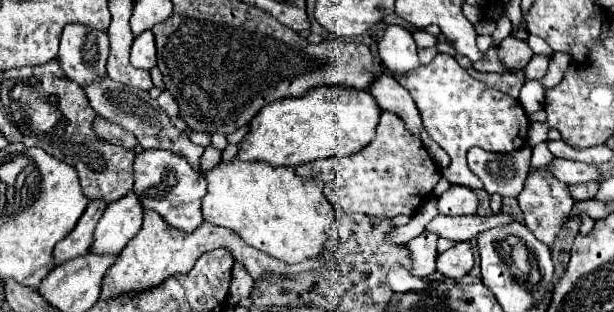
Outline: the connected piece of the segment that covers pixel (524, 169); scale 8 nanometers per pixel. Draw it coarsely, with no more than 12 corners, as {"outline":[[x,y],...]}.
{"outline":[[473,147],[469,169],[489,195],[517,197],[531,147],[507,155]]}

